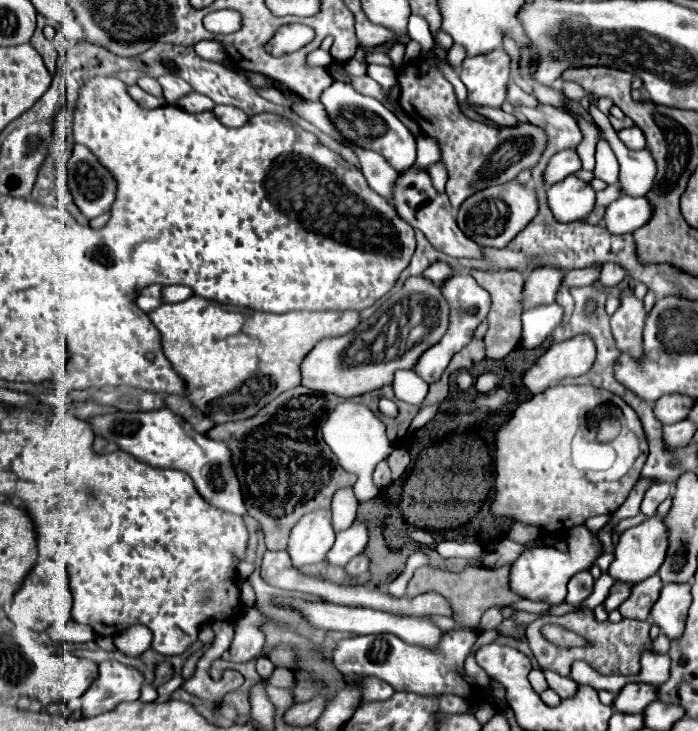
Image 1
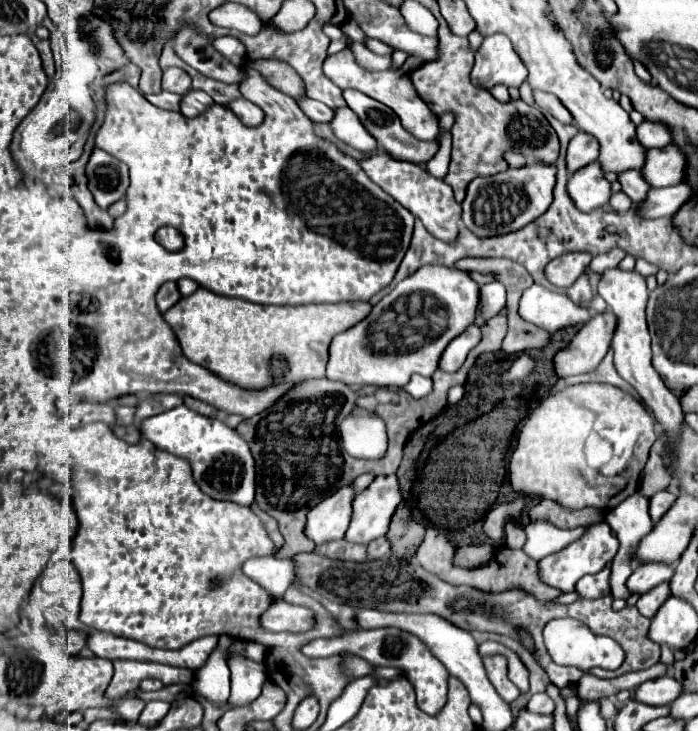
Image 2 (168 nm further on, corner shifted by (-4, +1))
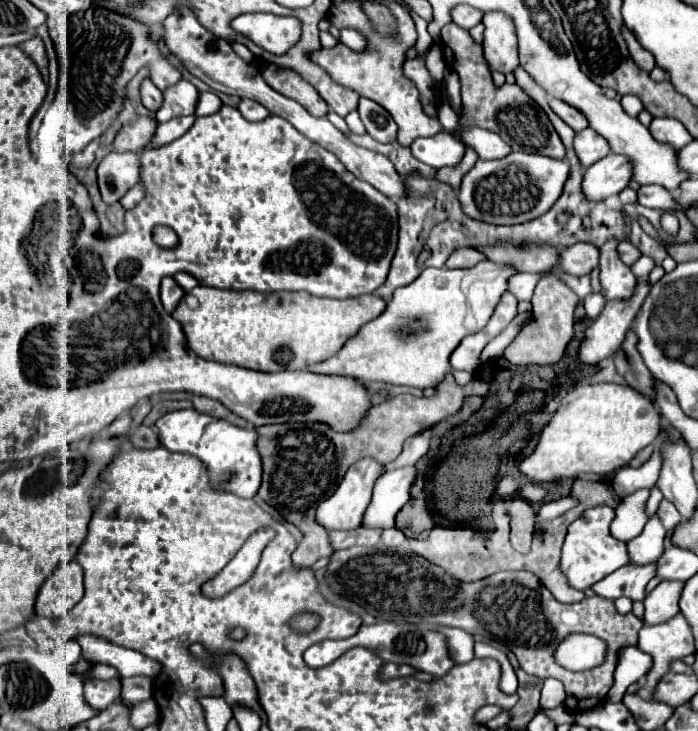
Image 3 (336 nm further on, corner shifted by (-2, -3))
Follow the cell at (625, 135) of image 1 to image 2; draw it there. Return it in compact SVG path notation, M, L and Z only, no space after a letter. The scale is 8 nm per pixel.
M644 120L638 126L638 142L646 148L662 148L672 142L672 132L666 122L648 122Z

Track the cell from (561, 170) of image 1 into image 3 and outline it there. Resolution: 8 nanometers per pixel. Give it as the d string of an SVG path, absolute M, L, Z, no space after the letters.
M586 128L574 136L574 152L576 152L582 168L588 168L594 162L598 162L600 158L608 156L610 148L608 148L608 142L600 134Z

